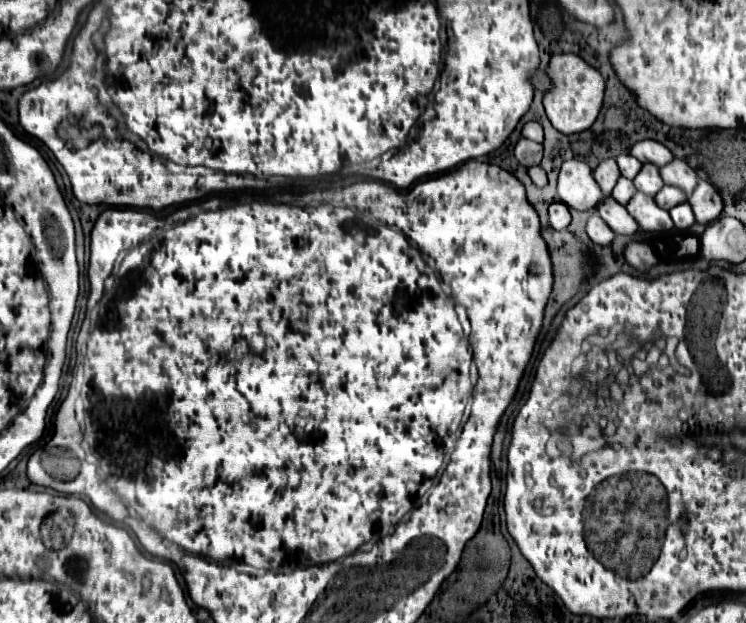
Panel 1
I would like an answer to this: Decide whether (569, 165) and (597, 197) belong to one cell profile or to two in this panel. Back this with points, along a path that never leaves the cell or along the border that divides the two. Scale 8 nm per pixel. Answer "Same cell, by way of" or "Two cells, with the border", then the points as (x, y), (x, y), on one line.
Same cell, by way of (583, 178)

